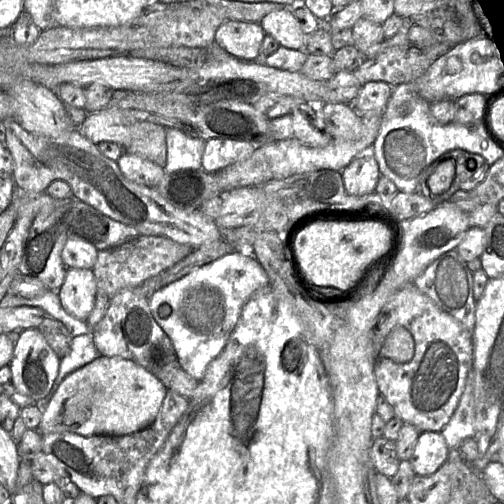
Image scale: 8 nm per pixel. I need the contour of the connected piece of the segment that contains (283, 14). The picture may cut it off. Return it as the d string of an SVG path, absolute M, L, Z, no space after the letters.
M290 9L276 10L266 15L260 25L266 35L273 37L280 46L304 51L306 38L299 22Z

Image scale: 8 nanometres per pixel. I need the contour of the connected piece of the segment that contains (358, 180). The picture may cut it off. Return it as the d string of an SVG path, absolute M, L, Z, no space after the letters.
M372 149L358 154L341 171L341 175L348 194L362 196L375 192L380 172Z

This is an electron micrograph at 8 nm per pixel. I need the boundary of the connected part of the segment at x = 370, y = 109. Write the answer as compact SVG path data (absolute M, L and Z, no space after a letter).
M368 82L362 86L352 106L360 115L381 115L392 91L393 87L386 82Z

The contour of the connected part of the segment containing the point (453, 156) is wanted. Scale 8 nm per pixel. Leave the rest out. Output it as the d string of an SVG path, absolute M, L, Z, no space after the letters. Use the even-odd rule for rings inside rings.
M456 149L449 151L436 159L420 175L419 188L415 193L420 193L435 206L449 200L458 191L471 191L478 186L486 177L489 166L478 154L469 153ZM442 161L453 161L455 174L450 187L443 193L434 195L427 186L429 175Z

